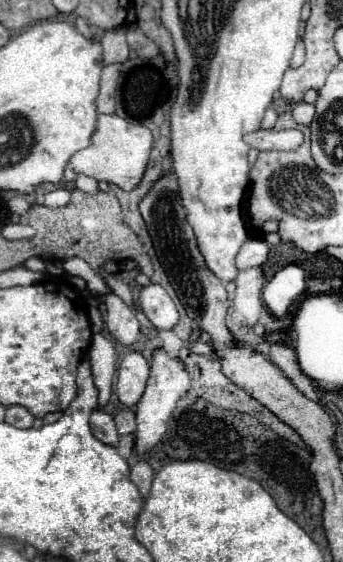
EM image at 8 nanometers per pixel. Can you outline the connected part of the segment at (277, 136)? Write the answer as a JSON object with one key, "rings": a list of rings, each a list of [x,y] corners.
{"rings":[[[255,130],[245,136],[245,142],[257,150],[295,150],[303,142],[299,130]]]}

